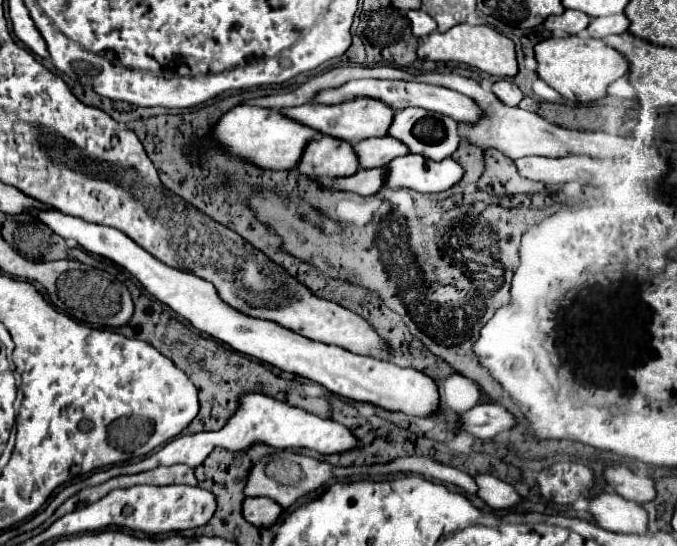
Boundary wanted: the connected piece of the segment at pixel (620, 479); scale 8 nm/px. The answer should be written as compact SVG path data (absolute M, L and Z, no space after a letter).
M608 467L604 471L604 477L608 481L608 485L614 483L616 493L636 501L640 505L650 503L652 499L656 499L656 483L650 477L638 477L636 473L632 473L626 467Z

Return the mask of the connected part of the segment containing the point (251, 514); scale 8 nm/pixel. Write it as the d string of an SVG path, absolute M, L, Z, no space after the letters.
M256 497L256 499L246 499L244 501L244 519L248 519L252 525L258 527L272 527L280 515L282 515L282 507L266 497Z

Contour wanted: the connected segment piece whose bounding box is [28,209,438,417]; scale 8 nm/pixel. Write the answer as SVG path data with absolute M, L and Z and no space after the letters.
M30 209L28 215L38 219L40 223L48 225L54 233L58 233L64 239L74 239L80 247L84 247L88 253L102 255L116 265L124 267L130 271L142 285L144 289L156 297L160 303L168 305L172 311L188 319L198 331L230 345L234 351L244 353L252 359L258 359L262 363L268 363L280 371L296 373L300 377L306 377L322 387L326 387L330 393L352 399L352 401L364 401L372 403L376 407L388 409L388 411L398 411L410 417L428 417L430 413L436 411L438 407L438 389L428 375L416 371L416 369L404 369L398 367L390 361L380 361L364 355L350 353L342 347L326 345L320 341L312 341L306 337L300 337L298 333L292 333L290 329L282 329L280 325L266 321L266 319L256 319L250 315L244 315L224 303L216 289L188 273L180 271L174 267L168 267L166 263L160 263L154 255L150 255L146 249L136 245L132 239L128 239L122 231L106 225L96 225L96 223L86 223L84 219L64 215L60 211L52 209Z

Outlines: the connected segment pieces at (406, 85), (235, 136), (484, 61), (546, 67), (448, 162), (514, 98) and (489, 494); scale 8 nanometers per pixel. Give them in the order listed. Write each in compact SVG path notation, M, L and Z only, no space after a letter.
M364 79L364 81L348 81L346 85L342 85L340 89L326 89L324 93L314 97L314 103L324 103L324 105L334 105L340 101L348 101L352 97L376 97L388 105L392 105L392 109L400 111L406 107L424 107L424 109L432 109L444 115L454 117L460 123L474 123L482 117L482 111L476 107L476 103L472 103L470 97L460 95L456 91L448 91L444 87L436 87L436 85L426 85L426 83L412 83L412 81L380 81L380 79Z
M238 105L222 115L222 119L216 123L212 137L232 155L238 155L246 161L252 161L258 167L264 169L294 169L302 155L304 147L320 135L316 129L310 129L302 123L292 121L284 113L276 109L256 107L256 105Z
M460 23L460 25L454 25L452 29L444 31L444 33L434 31L420 43L418 57L420 59L430 59L430 61L458 61L458 63L466 63L466 65L478 67L480 71L496 75L496 77L514 77L518 73L514 43L506 35L494 31L488 25L472 27L468 23Z
M550 37L534 47L538 61L538 77L556 89L564 99L590 103L602 99L612 81L628 73L628 61L616 49L608 47L604 39L594 37Z
M404 155L404 157L396 157L396 161L390 161L386 165L388 169L388 181L386 187L406 187L406 189L414 189L418 193L440 193L450 189L452 185L456 185L462 177L464 177L464 167L460 163L456 163L454 159L444 159L444 161L432 161L424 155Z
M500 79L498 83L492 85L492 91L496 93L496 97L500 97L500 101L504 101L506 105L518 105L524 99L524 93L510 81L510 79Z
M476 475L476 483L480 485L478 497L482 501L486 501L486 505L490 505L496 511L512 509L524 501L512 485L496 479L494 475Z

